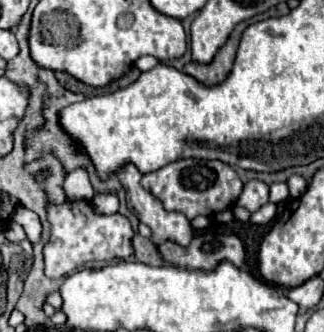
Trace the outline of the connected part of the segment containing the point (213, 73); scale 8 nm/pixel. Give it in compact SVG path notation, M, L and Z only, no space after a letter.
M239 23L229 41L225 43L225 47L215 55L215 59L209 63L209 65L199 65L199 63L187 63L183 67L183 71L187 75L191 75L193 79L201 81L203 85L219 85L225 81L225 77L231 73L231 67L233 67L233 61L235 61L235 53L237 53L237 47L239 47L239 39L241 39L241 33L245 29L245 23Z

